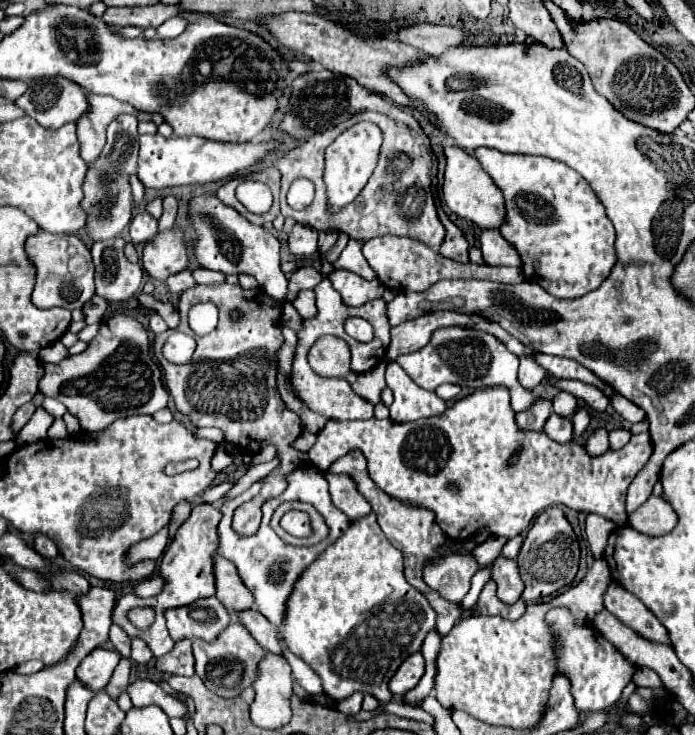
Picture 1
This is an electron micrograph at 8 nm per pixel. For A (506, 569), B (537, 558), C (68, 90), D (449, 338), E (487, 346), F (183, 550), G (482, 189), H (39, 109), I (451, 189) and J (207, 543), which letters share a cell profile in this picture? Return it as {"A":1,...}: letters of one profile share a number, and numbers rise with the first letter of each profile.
{"A":1,"B":2,"C":3,"D":4,"E":4,"F":5,"G":6,"H":3,"I":6,"J":5}

